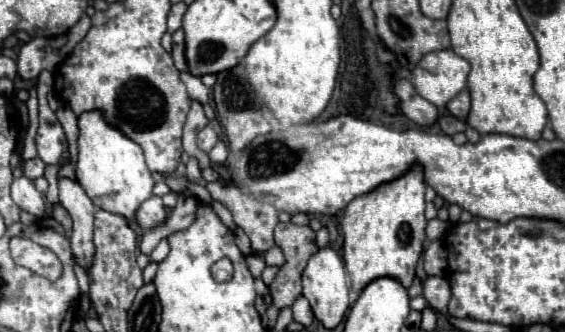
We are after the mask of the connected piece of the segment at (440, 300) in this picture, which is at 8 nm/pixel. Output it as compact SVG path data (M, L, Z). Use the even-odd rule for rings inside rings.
M427 277L423 283L423 297L427 305L435 311L447 313L447 303L451 299L451 289L445 277Z

